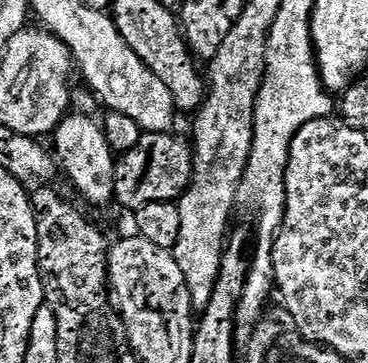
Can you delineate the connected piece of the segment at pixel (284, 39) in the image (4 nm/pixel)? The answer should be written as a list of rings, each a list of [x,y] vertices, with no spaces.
[[[278,20],[279,24],[273,22],[271,27],[271,36],[267,40],[267,69],[263,75],[263,85],[259,91],[259,97],[255,103],[255,133],[253,134],[253,146],[251,147],[251,153],[249,154],[249,162],[247,163],[247,169],[243,175],[243,183],[239,186],[239,195],[242,203],[247,203],[249,207],[256,208],[259,211],[259,233],[253,236],[253,255],[250,257],[250,273],[247,277],[247,285],[244,288],[244,292],[240,298],[239,305],[235,312],[235,339],[240,345],[246,346],[249,343],[250,338],[253,336],[253,332],[258,327],[258,324],[262,322],[265,317],[265,313],[268,311],[269,304],[267,299],[270,298],[271,292],[273,296],[273,289],[275,288],[275,271],[273,270],[273,246],[275,245],[275,236],[281,230],[283,225],[283,219],[285,218],[285,206],[287,205],[287,191],[285,190],[285,174],[287,173],[287,160],[289,158],[289,150],[291,149],[291,143],[293,138],[297,134],[297,130],[301,130],[301,126],[305,126],[305,122],[313,122],[319,120],[322,116],[331,116],[333,110],[331,110],[331,100],[333,100],[332,93],[328,92],[323,86],[323,80],[319,76],[319,65],[315,59],[315,46],[311,43],[311,20]]]

